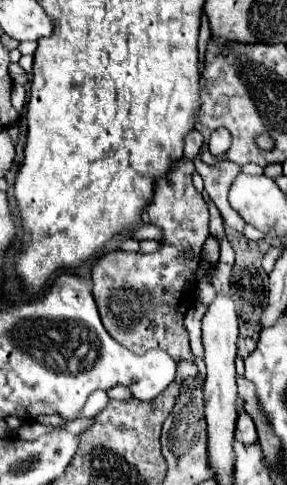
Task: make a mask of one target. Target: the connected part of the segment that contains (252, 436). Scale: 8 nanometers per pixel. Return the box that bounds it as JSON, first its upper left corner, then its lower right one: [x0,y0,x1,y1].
[235,411,257,445]

